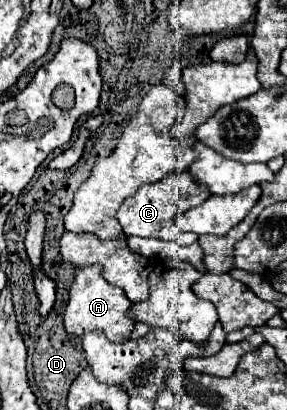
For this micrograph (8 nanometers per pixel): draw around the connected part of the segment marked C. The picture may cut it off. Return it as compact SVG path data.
M190 171L182 173L170 173L168 177L156 181L156 183L146 183L142 185L134 195L124 199L122 207L116 213L118 223L122 225L122 231L126 235L138 235L138 237L156 237L156 239L166 239L174 241L178 245L192 245L198 237L194 233L186 233L178 227L176 215L188 211L190 207L200 205L208 197L208 189L202 187L200 183L194 181Z

